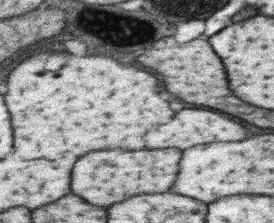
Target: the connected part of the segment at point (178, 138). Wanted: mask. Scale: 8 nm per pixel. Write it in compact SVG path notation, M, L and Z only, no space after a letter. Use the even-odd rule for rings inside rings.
M184 108L174 114L174 118L158 128L152 128L146 134L146 148L156 150L156 148L178 148L181 151L188 149L196 144L208 144L208 142L238 142L246 138L244 126L238 122L224 118L222 114L214 114L208 110L194 110L194 108Z

